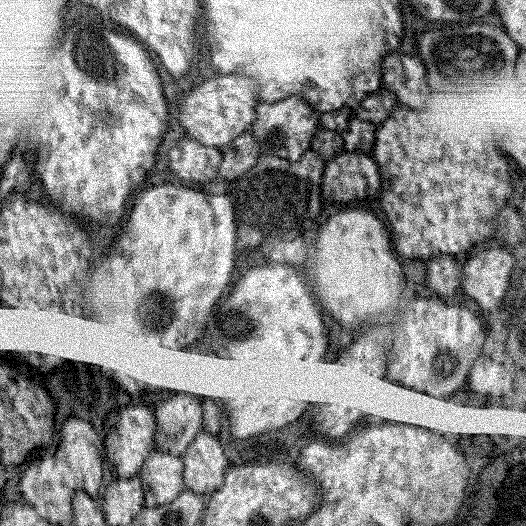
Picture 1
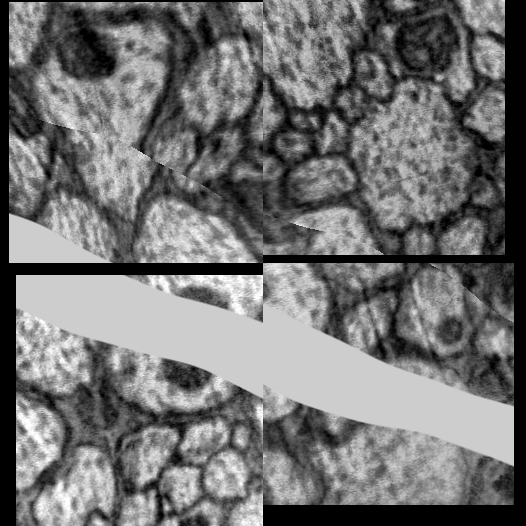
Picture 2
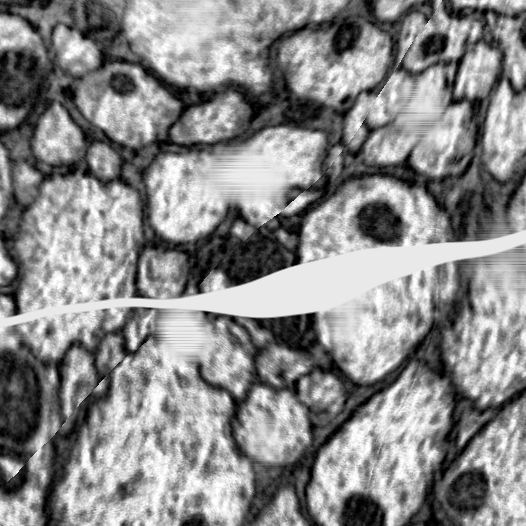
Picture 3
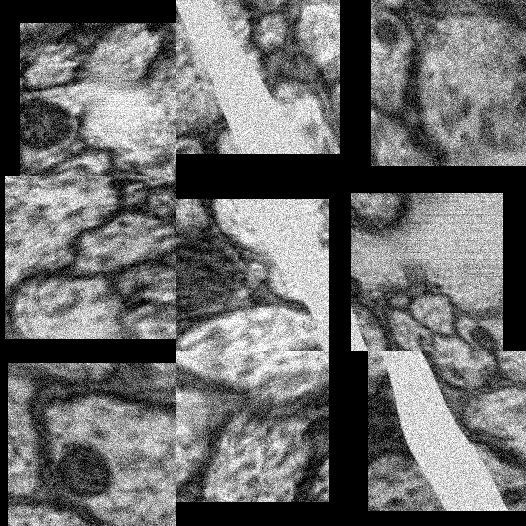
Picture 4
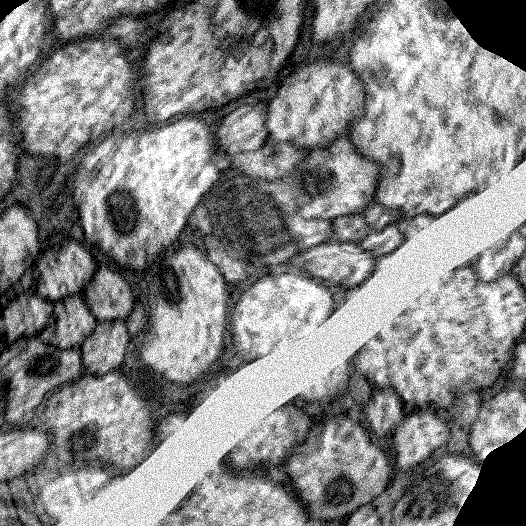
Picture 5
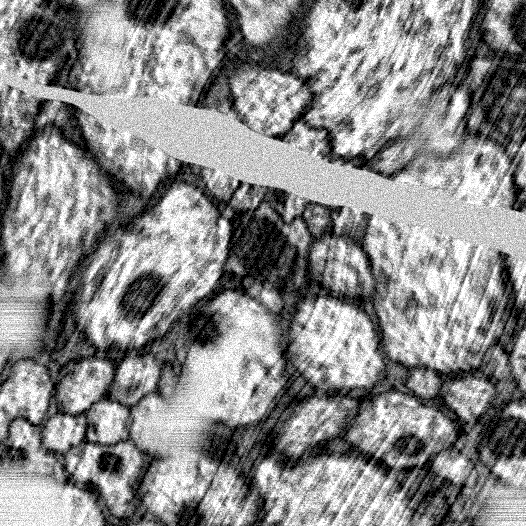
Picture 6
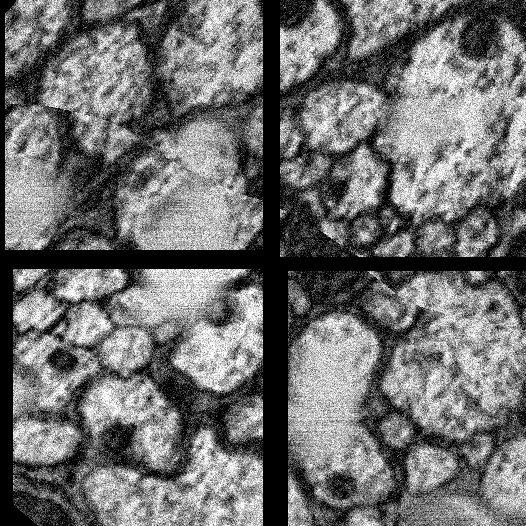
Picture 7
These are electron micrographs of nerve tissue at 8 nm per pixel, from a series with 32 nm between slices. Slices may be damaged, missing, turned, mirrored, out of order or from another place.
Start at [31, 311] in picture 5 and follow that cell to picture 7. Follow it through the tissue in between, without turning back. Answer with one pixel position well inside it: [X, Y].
[37, 310]

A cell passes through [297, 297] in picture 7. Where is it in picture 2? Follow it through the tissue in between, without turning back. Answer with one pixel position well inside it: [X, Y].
[279, 249]

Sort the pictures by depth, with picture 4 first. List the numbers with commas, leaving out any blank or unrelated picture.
4, 3, 2, 7, 6, 1, 5

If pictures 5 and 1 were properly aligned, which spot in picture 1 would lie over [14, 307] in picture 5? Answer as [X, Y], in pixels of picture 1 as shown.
[111, 501]

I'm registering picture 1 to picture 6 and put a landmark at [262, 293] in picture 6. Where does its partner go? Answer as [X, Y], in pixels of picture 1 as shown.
[285, 250]

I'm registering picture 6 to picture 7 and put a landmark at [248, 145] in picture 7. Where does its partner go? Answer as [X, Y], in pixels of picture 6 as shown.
[215, 193]

